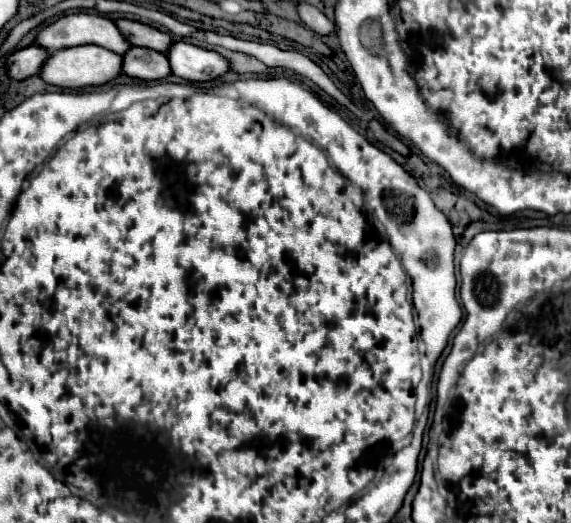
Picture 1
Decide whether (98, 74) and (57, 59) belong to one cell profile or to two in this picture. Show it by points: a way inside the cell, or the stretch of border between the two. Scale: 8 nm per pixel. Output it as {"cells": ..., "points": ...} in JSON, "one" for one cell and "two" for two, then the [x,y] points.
{"cells":"one","points":[[77,73]]}

